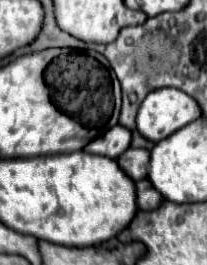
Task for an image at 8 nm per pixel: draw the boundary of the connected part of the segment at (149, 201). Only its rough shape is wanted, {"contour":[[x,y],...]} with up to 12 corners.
{"contour":[[146,178],[136,182],[140,210],[158,208],[164,198]]}

